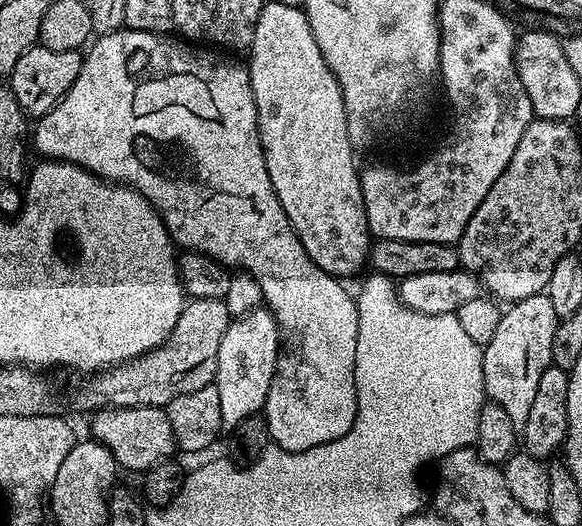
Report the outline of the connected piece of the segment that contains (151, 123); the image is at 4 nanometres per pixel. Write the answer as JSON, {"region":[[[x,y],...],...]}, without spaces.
{"region":[[[128,28],[115,30],[112,34],[100,35],[88,50],[82,57],[81,71],[79,76],[75,76],[75,84],[71,84],[68,92],[44,116],[36,119],[34,126],[37,127],[34,130],[32,127],[31,130],[32,149],[34,146],[41,153],[42,159],[70,162],[90,170],[100,178],[138,190],[157,209],[170,238],[182,251],[198,250],[201,254],[211,256],[216,262],[222,262],[226,268],[248,272],[259,284],[264,305],[273,313],[273,318],[277,321],[277,332],[281,336],[277,371],[271,380],[271,388],[267,392],[263,411],[272,445],[282,446],[287,452],[303,452],[347,436],[351,424],[355,424],[357,415],[357,389],[355,388],[355,344],[359,340],[357,304],[354,295],[352,293],[349,295],[345,291],[346,283],[342,279],[323,272],[323,268],[319,268],[319,264],[315,264],[315,260],[307,256],[295,228],[287,220],[287,212],[283,212],[283,204],[279,204],[279,196],[275,196],[275,188],[271,188],[271,176],[267,176],[267,164],[263,156],[261,137],[257,131],[257,105],[255,96],[251,92],[248,69],[244,65],[236,66],[233,62],[224,62],[223,59],[216,58],[213,55],[216,53],[212,49],[198,48],[188,41],[178,40],[173,36]]]}

